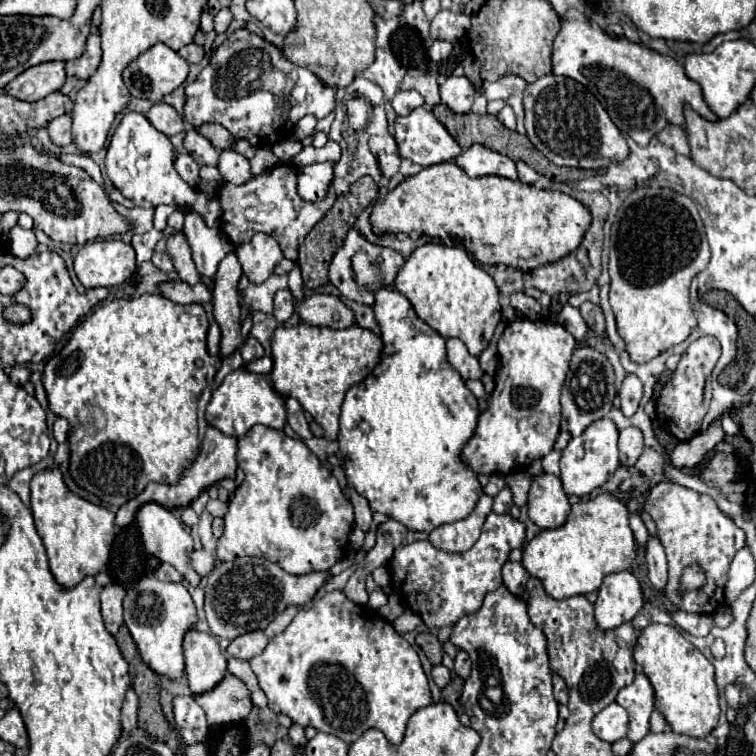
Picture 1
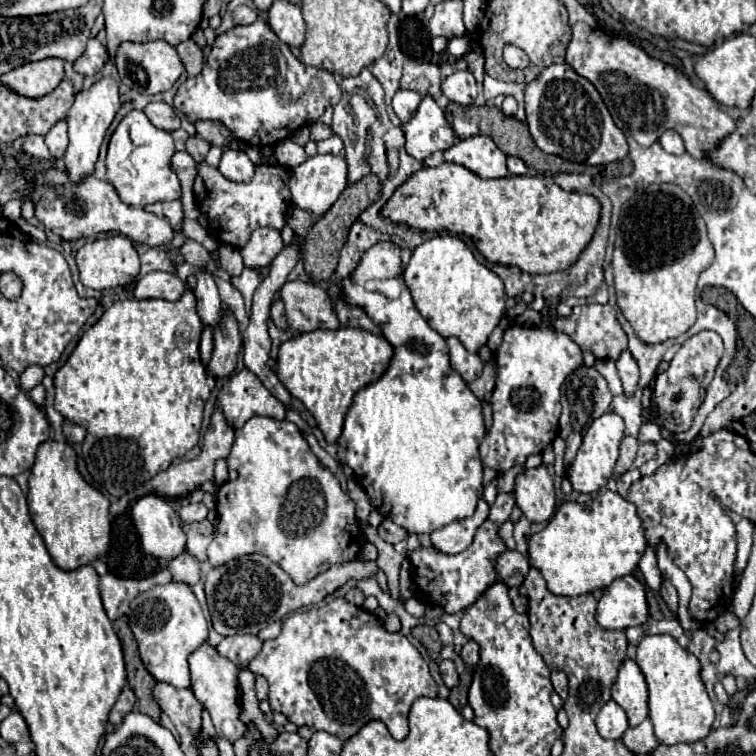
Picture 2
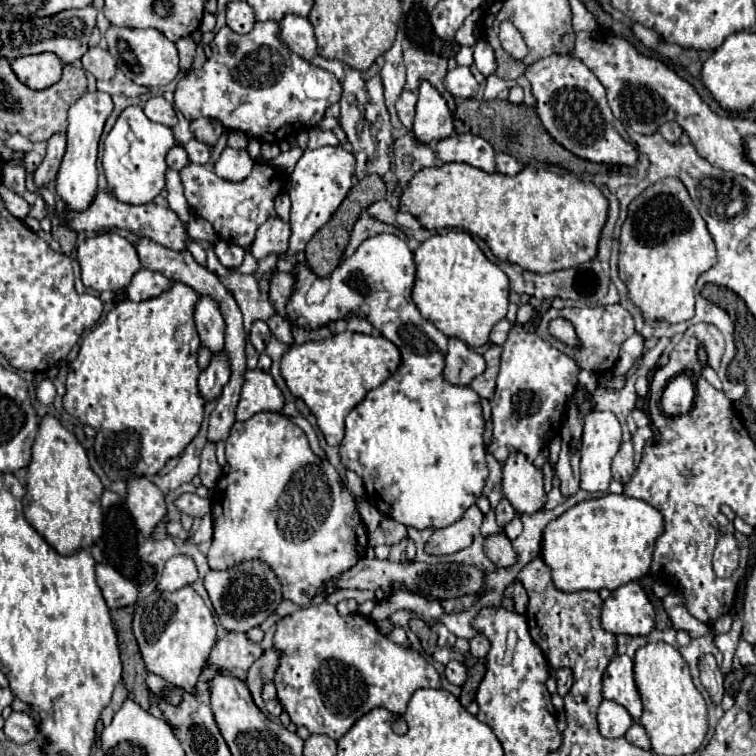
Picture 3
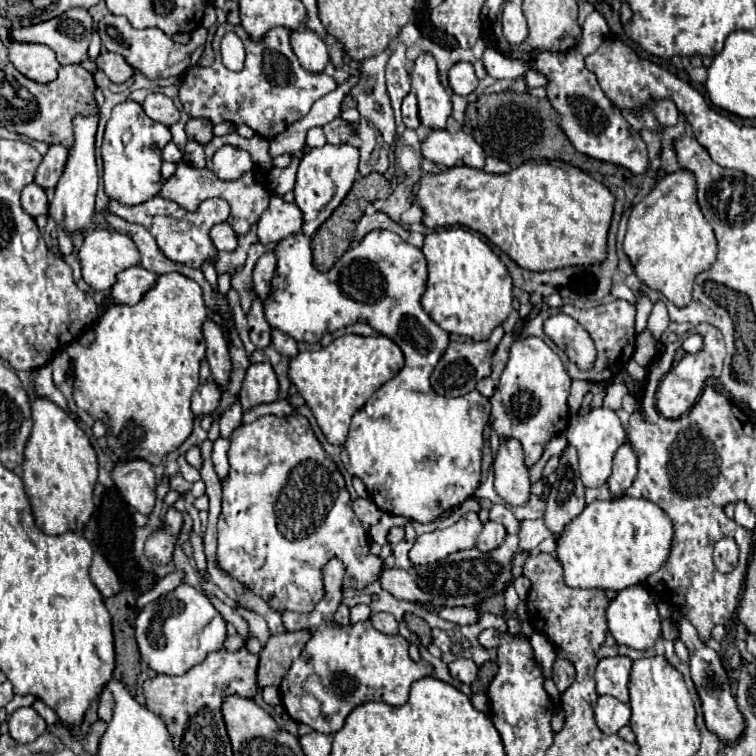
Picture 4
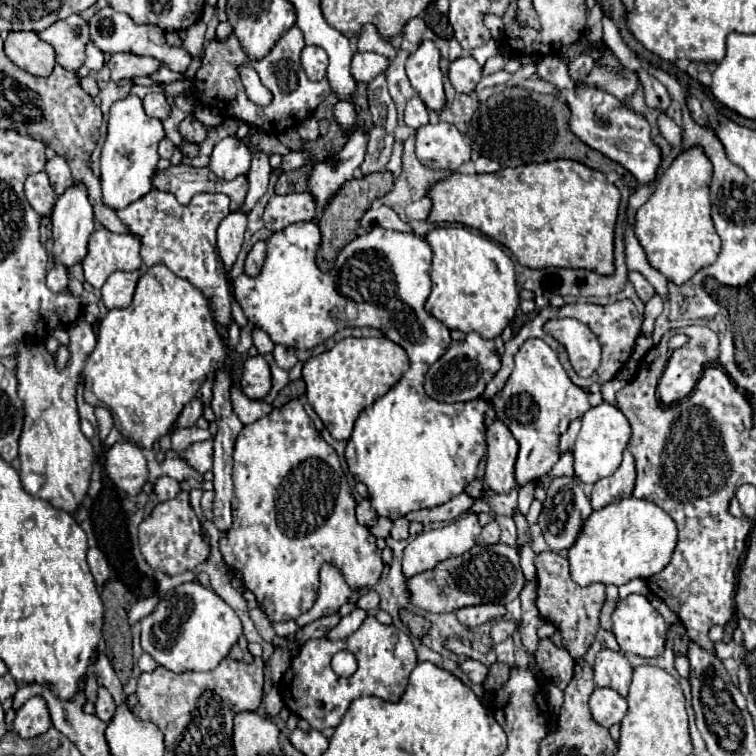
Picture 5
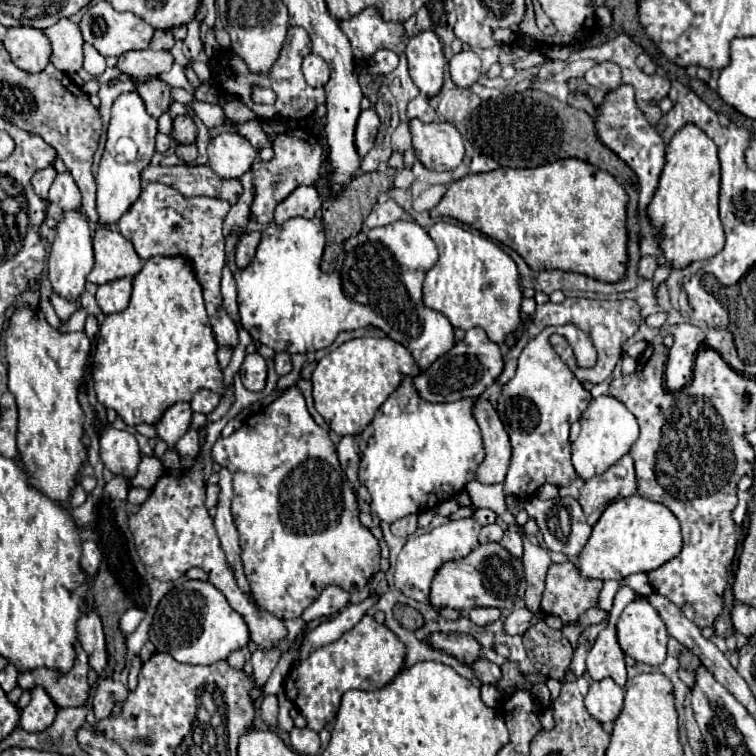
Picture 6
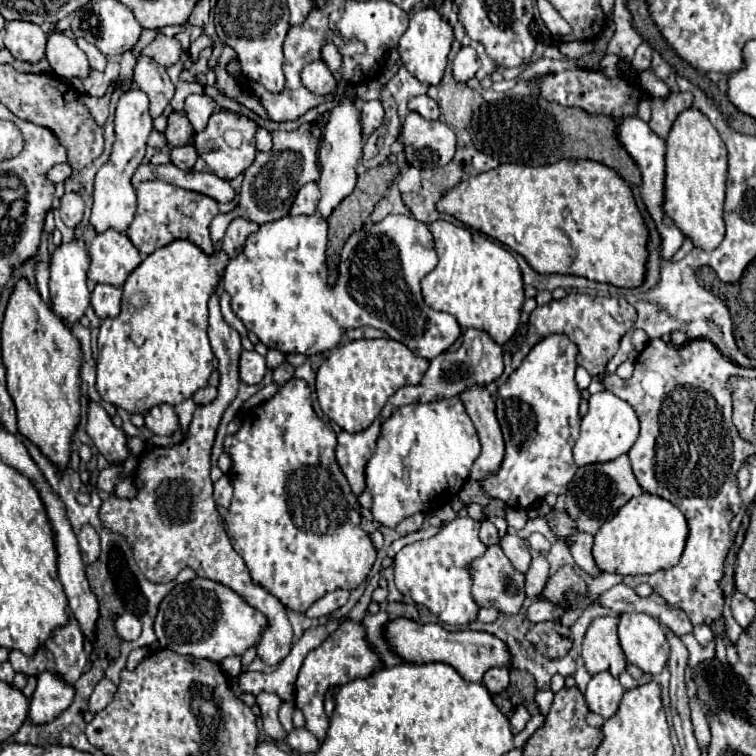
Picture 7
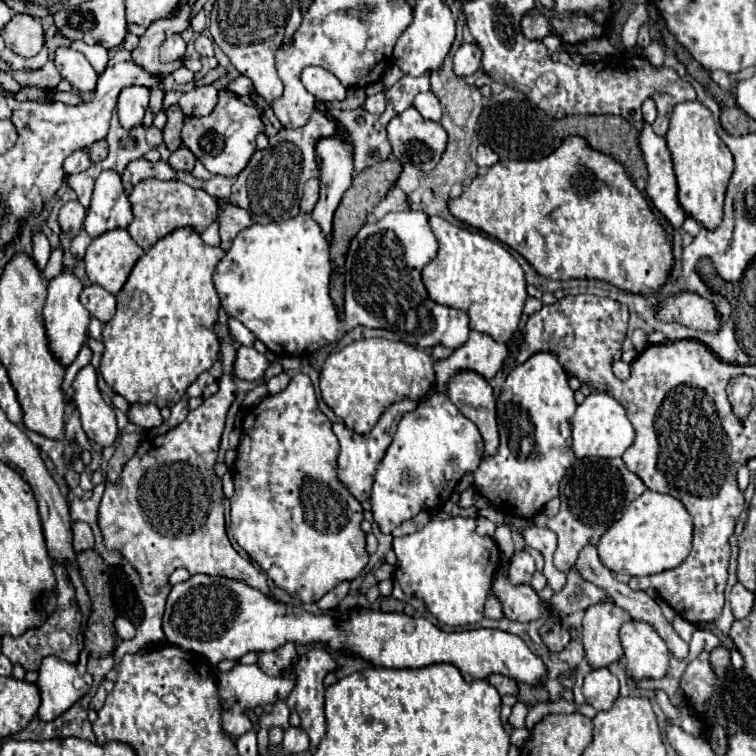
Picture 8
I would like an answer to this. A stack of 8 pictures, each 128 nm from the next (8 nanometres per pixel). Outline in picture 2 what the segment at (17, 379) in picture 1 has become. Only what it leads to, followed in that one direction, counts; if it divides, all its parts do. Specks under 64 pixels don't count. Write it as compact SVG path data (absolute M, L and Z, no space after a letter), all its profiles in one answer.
M28 366L22 374L20 374L20 386L30 392L34 386L38 386L44 378L44 368L42 366Z

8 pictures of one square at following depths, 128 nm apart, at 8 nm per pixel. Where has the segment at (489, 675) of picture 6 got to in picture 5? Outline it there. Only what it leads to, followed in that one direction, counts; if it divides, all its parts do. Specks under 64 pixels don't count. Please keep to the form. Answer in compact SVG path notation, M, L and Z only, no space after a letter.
M468 658L468 660L464 660L464 662L460 664L460 668L462 668L462 672L464 672L474 684L482 684L482 682L486 680L486 676L488 676L488 666L482 664L480 660Z

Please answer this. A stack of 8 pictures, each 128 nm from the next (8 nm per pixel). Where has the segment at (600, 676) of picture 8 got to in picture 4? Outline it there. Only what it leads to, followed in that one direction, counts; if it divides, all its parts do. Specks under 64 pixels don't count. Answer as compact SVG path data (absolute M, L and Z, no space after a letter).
M598 696L594 712L596 724L604 734L616 734L630 720L630 706L622 704L614 696Z

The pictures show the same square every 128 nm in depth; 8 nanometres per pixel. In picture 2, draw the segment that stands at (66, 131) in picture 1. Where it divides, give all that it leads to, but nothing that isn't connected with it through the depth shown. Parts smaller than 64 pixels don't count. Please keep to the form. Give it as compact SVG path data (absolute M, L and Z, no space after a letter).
M58 122L52 126L52 130L46 134L48 136L48 150L52 158L62 158L68 146L68 134L66 134L66 122Z

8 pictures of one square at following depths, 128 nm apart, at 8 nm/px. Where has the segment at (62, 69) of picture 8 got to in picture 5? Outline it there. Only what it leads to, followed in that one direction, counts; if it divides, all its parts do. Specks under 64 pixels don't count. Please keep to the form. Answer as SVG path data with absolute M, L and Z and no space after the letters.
M78 14L54 22L50 28L38 32L40 40L48 42L56 50L56 64L70 72L78 72L84 64L84 48L90 40L88 22Z

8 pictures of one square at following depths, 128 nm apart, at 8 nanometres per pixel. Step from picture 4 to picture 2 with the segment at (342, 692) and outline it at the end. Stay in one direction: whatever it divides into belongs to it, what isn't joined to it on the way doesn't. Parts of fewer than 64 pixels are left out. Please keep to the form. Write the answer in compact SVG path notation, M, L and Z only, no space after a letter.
M338 598L334 602L328 602L322 608L310 608L310 610L304 610L304 612L294 612L290 618L286 618L282 622L282 630L280 630L278 638L264 642L262 652L252 660L250 670L260 674L260 676L264 676L268 680L268 684L270 684L270 704L272 704L274 712L282 712L296 726L302 726L302 714L310 714L310 718L312 718L312 726L310 728L328 732L328 734L332 734L332 736L336 736L340 740L348 740L350 736L354 736L370 720L382 720L396 740L404 740L408 736L408 712L410 712L410 706L414 704L414 700L418 700L420 696L438 696L438 686L436 686L434 678L430 676L428 664L420 656L420 652L410 644L410 640L406 636L402 636L400 632L390 634L384 628L384 624L374 614L368 614L364 608L358 608L354 604L346 604L342 598Z

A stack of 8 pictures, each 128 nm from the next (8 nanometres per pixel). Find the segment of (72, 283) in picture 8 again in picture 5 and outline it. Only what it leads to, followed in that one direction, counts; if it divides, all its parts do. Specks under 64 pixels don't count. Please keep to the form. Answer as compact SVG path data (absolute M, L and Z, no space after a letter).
M74 184L68 192L64 192L52 210L52 254L54 254L54 264L62 264L66 270L70 270L74 264L82 264L82 260L88 254L88 240L94 232L94 214L92 214L92 204L88 202L88 194L84 184Z

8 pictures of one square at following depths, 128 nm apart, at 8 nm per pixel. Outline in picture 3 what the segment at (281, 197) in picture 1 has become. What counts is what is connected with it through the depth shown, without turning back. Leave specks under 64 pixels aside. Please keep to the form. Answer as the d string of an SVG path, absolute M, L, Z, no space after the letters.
M258 162L254 164L252 174L248 178L244 178L242 182L228 182L228 180L218 178L210 164L184 166L180 170L180 180L182 180L184 196L186 196L186 202L192 210L192 214L208 220L216 228L216 232L222 240L234 242L242 248L252 244L258 226L268 216L276 216L274 200L278 194L284 192L284 186L286 186L286 178L278 170L274 170L272 166L266 166L266 164L258 164Z

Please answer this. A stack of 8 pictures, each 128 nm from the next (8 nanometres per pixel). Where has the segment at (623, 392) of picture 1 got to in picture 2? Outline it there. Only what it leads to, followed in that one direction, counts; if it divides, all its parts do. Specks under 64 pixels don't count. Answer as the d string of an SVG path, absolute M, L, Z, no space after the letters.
M624 350L616 358L616 370L618 370L618 376L624 384L624 392L632 394L636 390L636 384L638 384L638 364L628 350Z

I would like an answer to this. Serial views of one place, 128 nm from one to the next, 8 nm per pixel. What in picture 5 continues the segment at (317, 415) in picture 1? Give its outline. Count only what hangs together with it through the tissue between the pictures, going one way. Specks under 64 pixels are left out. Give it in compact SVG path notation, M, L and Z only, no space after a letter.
M380 336L380 338L344 338L332 350L308 358L304 362L302 378L306 382L308 402L312 404L312 408L316 410L320 420L324 422L324 426L330 430L330 434L336 440L348 440L350 434L352 434L352 428L354 428L354 422L356 422L358 414L364 408L372 406L380 396L384 396L400 380L400 376L408 368L410 368L410 360L408 360L406 350L402 346L398 346L396 342L388 340L386 336Z

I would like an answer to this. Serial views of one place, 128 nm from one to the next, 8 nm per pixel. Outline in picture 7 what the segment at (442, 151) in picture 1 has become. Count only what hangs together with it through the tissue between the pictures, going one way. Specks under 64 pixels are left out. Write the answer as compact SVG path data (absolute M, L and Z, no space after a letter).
M420 8L414 12L412 20L410 20L410 28L404 32L404 36L398 42L398 54L400 54L400 62L404 64L404 68L414 74L422 84L432 86L438 84L442 80L442 74L446 70L446 62L448 62L448 52L450 46L454 42L454 32L452 26L446 18L442 18L438 14L438 10L434 8Z

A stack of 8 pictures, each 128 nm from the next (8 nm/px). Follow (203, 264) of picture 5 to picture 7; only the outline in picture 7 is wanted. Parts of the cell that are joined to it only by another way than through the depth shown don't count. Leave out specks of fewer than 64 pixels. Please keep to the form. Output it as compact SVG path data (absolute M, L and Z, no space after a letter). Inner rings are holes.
M142 182L136 188L138 196L138 210L132 220L132 224L126 230L126 236L132 240L132 244L138 248L140 256L146 258L154 250L170 244L172 240L184 238L200 246L204 252L214 252L212 240L210 240L210 222L220 212L218 202L206 194L184 190L166 182ZM214 294L208 302L210 308L210 326L208 336L212 350L218 358L218 396L214 402L198 406L192 422L188 426L186 438L170 448L150 448L144 450L138 458L138 468L134 470L134 486L136 496L122 500L110 496L100 506L100 520L106 530L112 530L126 538L132 546L134 560L150 582L170 582L178 576L178 572L190 566L200 578L216 580L234 592L240 592L256 610L268 616L268 630L260 638L258 658L264 664L276 666L280 664L292 646L292 626L286 616L286 608L274 598L266 588L252 582L252 576L246 568L244 558L232 548L228 534L224 530L224 522L216 510L212 480L210 480L210 454L216 430L220 426L220 418L238 392L238 360L242 352L238 332L228 326L220 314L218 296Z

